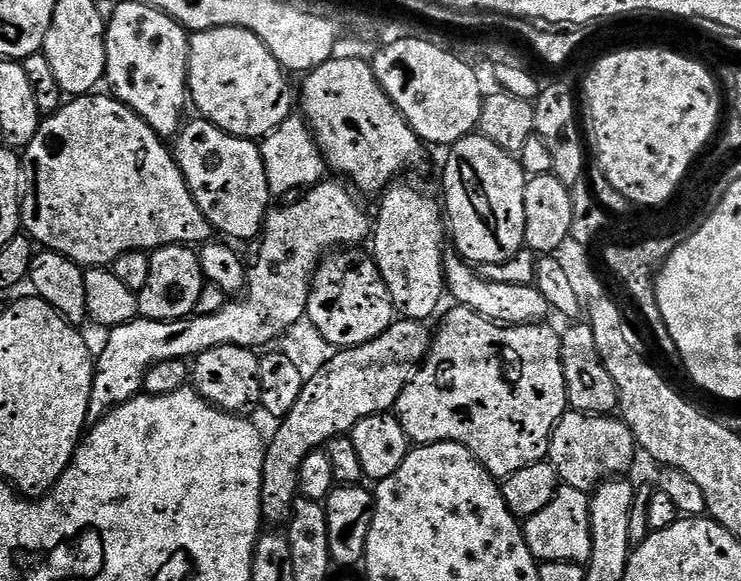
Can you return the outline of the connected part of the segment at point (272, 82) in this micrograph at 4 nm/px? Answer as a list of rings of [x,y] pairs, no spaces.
[[[239,26],[191,33],[188,42],[188,94],[191,107],[226,134],[263,141],[293,115],[289,73],[270,54],[266,42]]]

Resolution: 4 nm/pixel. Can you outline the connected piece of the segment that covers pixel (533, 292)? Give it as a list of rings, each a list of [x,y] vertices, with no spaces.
[[[459,254],[445,255],[444,282],[447,295],[449,297],[453,296],[456,299],[453,301],[459,307],[474,310],[479,316],[485,316],[488,320],[495,320],[498,324],[505,326],[511,326],[513,324],[539,324],[549,319],[550,309],[546,298],[542,298],[542,294],[535,286],[531,284],[527,284],[526,286],[506,286],[502,282],[490,282],[486,278],[482,278],[479,271]]]

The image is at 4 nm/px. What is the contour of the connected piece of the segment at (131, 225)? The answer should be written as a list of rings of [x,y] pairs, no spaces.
[[[89,94],[69,99],[61,103],[57,112],[45,115],[40,121],[34,138],[22,152],[22,199],[20,201],[20,218],[25,233],[41,249],[57,252],[66,258],[70,258],[75,264],[98,268],[111,266],[119,256],[127,252],[148,252],[158,248],[164,248],[167,244],[187,244],[189,246],[203,246],[213,239],[214,229],[202,214],[202,210],[194,202],[192,192],[188,189],[188,183],[180,172],[180,165],[176,163],[176,157],[170,151],[165,141],[152,127],[134,110],[130,110],[121,100],[111,94]]]

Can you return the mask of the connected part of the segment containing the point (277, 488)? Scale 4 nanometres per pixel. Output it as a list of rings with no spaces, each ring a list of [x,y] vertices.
[[[397,318],[392,321],[378,338],[366,342],[362,346],[341,348],[318,370],[314,378],[305,380],[302,394],[298,394],[298,402],[294,402],[294,410],[279,421],[276,433],[270,436],[264,450],[264,469],[262,470],[262,498],[260,499],[260,515],[269,525],[284,526],[292,519],[292,507],[300,490],[298,474],[306,454],[323,449],[335,436],[346,436],[352,427],[362,418],[383,416],[391,413],[396,407],[402,390],[414,378],[414,374],[424,363],[432,347],[433,329],[423,320]]]

